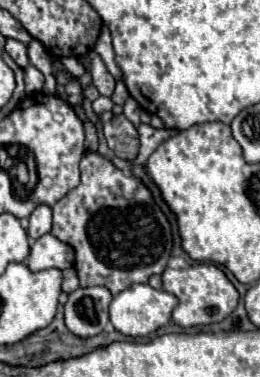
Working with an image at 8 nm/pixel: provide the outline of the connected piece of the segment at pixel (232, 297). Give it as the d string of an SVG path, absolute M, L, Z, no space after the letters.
M198 263L190 265L186 269L166 269L162 273L164 291L178 297L178 305L172 313L172 319L176 325L182 327L198 327L198 325L210 325L226 319L238 305L238 291L228 281L228 277L214 265L214 263Z

